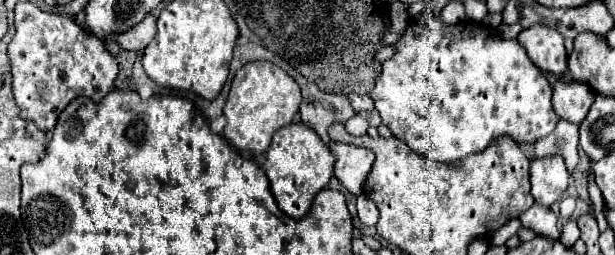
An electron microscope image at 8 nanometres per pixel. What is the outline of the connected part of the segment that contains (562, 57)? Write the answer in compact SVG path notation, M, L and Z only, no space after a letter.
M536 24L518 34L518 42L526 44L526 52L530 60L544 72L566 72L566 48L564 38L544 26Z

